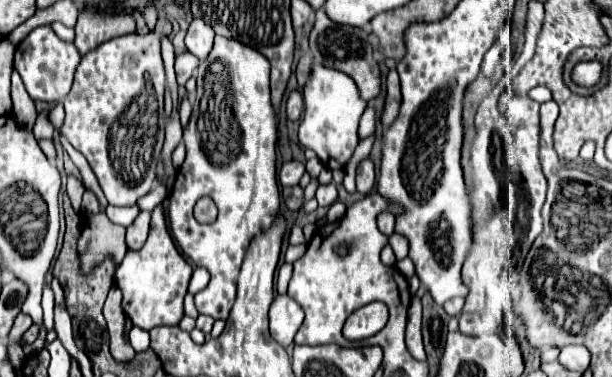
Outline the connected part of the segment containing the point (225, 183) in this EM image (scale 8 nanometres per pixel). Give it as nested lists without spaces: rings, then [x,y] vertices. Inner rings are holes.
[[[216,37],[214,49],[208,59],[200,63],[196,73],[198,95],[194,101],[192,117],[184,127],[186,161],[178,171],[176,185],[168,197],[168,221],[172,237],[196,267],[204,267],[210,273],[210,283],[194,295],[196,309],[212,319],[228,319],[230,307],[236,297],[236,281],[240,273],[242,259],[248,251],[250,239],[262,229],[264,219],[272,217],[280,207],[278,175],[276,175],[276,113],[270,103],[270,63],[268,59],[252,47],[240,41]],[[200,197],[212,197],[218,207],[218,219],[210,225],[202,225],[194,219],[192,209]]]

